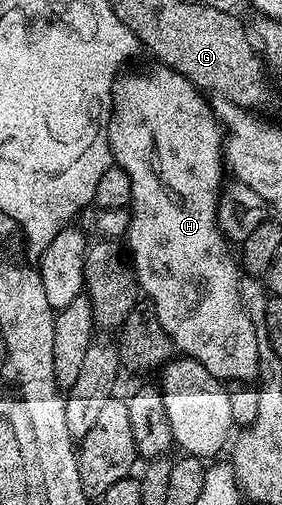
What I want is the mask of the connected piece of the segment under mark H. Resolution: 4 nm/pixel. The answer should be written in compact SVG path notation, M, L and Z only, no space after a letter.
M153 66L147 72L130 72L119 75L114 82L114 103L110 110L110 125L106 128L106 143L110 145L110 154L113 163L128 174L132 182L132 196L130 198L130 225L126 227L124 237L125 247L128 249L128 260L134 270L134 277L138 279L139 289L144 293L152 305L154 313L160 318L160 326L172 338L175 349L183 357L200 362L208 374L212 374L220 382L254 382L258 378L258 343L256 330L252 326L250 316L242 307L242 289L240 287L240 272L236 267L236 260L230 257L231 245L218 229L218 193L224 187L222 172L224 174L223 159L223 127L219 124L211 101L188 78L184 78L176 70L165 66Z

